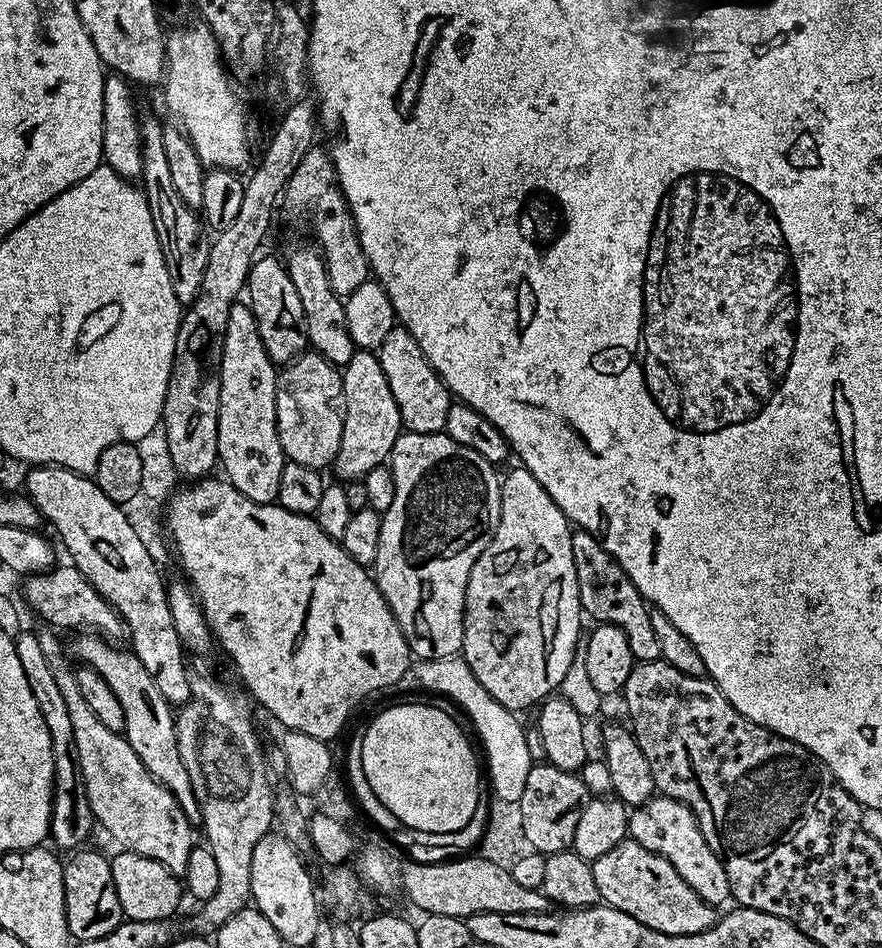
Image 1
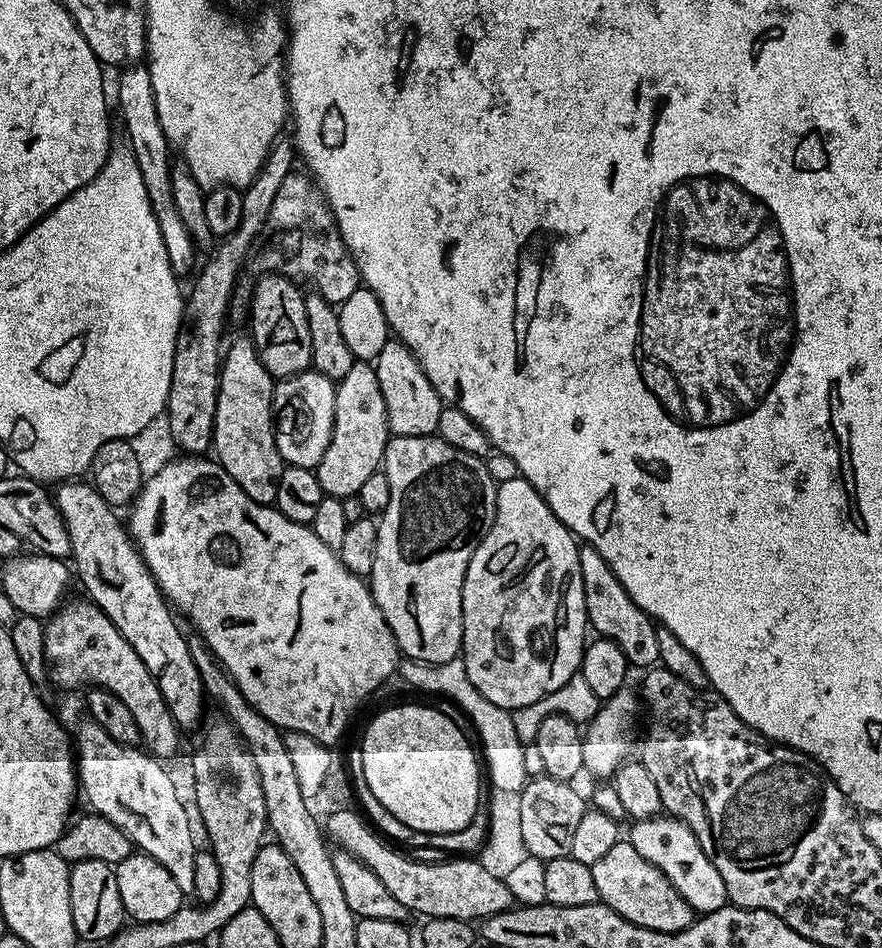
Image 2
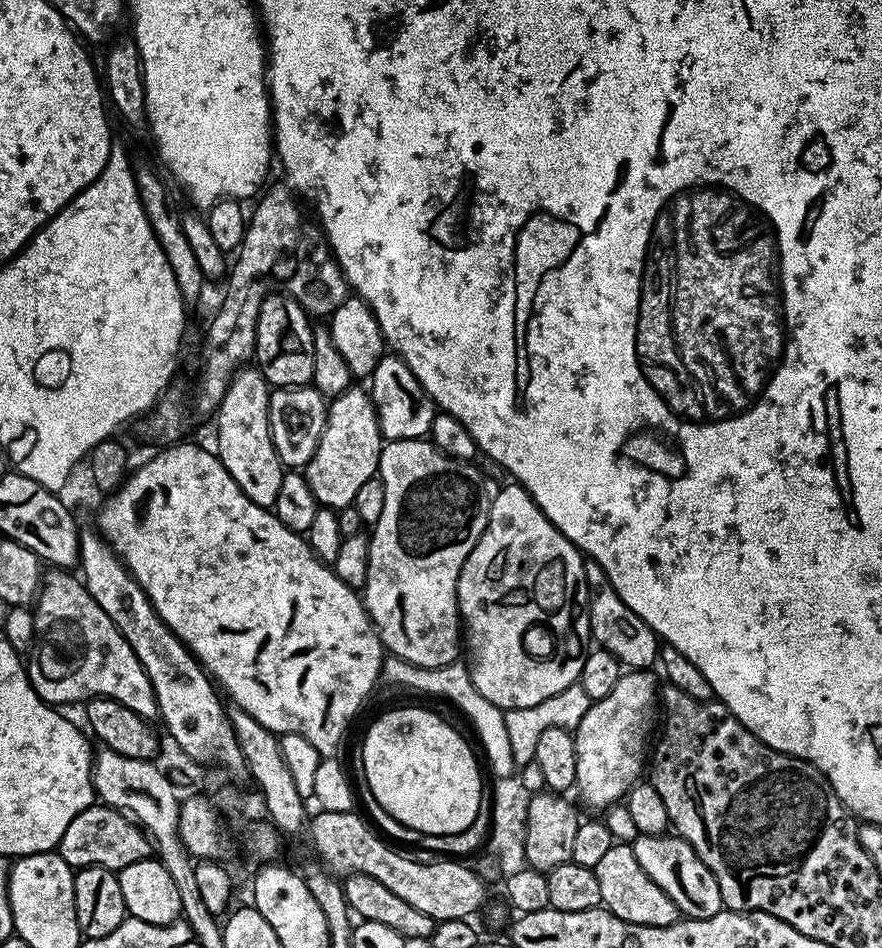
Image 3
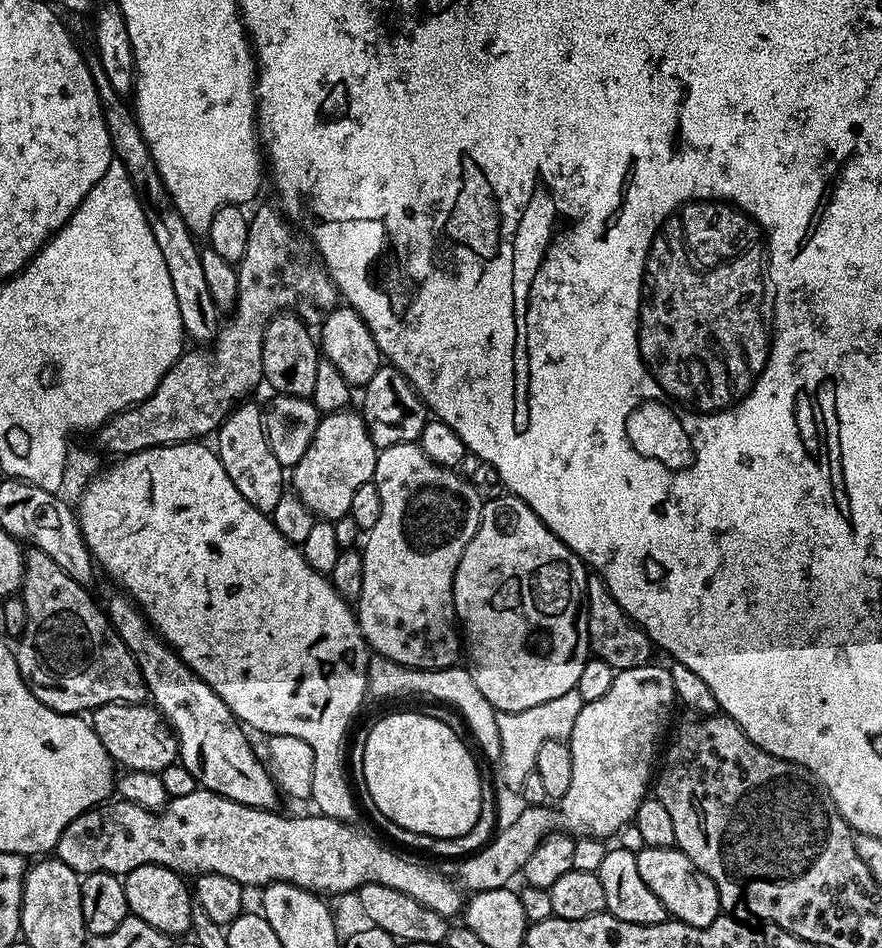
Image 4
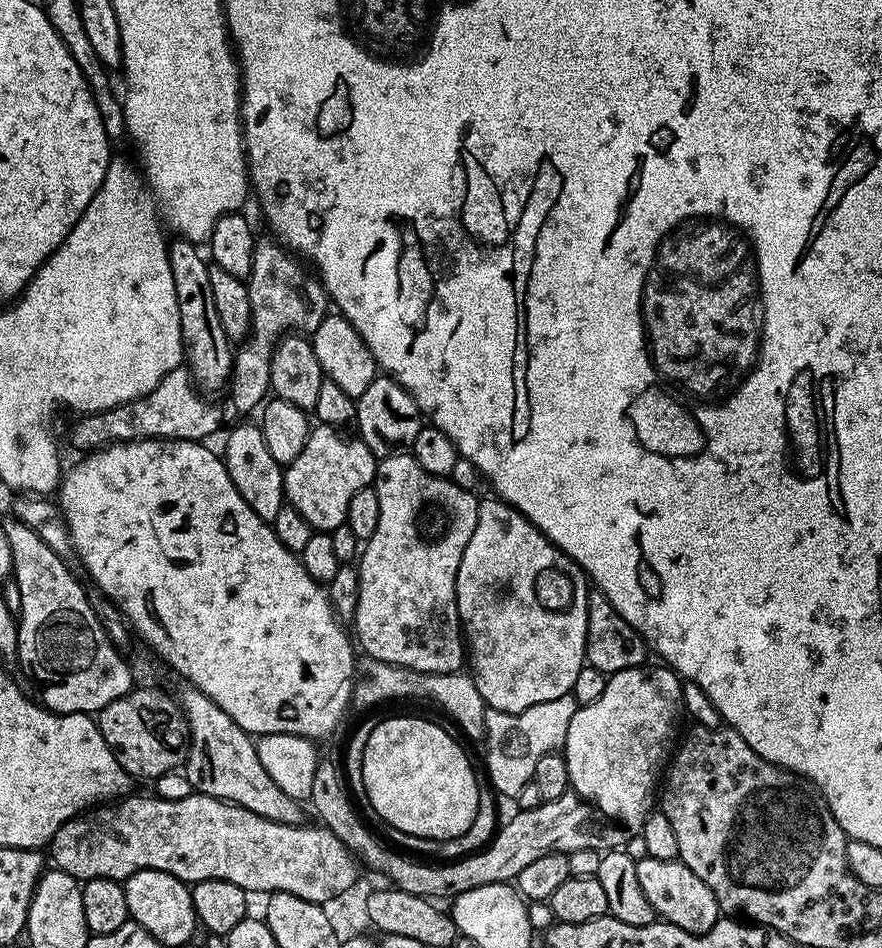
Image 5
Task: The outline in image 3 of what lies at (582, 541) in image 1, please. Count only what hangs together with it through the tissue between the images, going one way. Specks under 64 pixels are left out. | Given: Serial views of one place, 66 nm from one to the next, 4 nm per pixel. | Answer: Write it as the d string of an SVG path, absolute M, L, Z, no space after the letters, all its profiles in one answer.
M585 559L584 569L588 579L588 631L591 639L599 647L614 654L614 658L618 658L618 662L625 669L651 669L657 663L662 647L654 630L650 630L650 626L646 626L646 622L642 622L642 618L638 618L638 614L634 614L634 610L630 610L630 606L626 606L626 602L622 602L622 598L618 598L618 590L614 590L614 586L610 586L610 582L606 578L602 566L598 566L598 562Z

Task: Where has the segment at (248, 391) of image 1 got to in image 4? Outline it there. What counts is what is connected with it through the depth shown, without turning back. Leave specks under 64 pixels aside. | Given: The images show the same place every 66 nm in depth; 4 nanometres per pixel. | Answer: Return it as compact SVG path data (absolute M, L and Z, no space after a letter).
M252 402L237 404L231 414L224 419L215 437L215 440L217 439L215 447L218 449L226 474L230 474L230 482L238 486L238 494L242 494L242 498L246 498L250 506L254 506L260 512L271 514L278 498L282 498L286 491L286 472L278 458L274 458L268 445L261 405L248 403Z

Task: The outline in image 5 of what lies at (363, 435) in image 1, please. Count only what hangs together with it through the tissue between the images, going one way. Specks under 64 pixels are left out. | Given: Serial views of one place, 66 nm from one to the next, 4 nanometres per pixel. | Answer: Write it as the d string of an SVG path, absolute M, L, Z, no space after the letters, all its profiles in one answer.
M320 424L309 431L306 438L306 446L302 446L302 454L294 458L284 468L284 499L306 522L310 522L313 530L318 532L332 532L338 526L342 526L348 519L350 510L350 498L358 494L358 490L369 487L376 479L376 466L378 458L362 442L359 435L343 436L345 433L339 428L333 428L331 424Z

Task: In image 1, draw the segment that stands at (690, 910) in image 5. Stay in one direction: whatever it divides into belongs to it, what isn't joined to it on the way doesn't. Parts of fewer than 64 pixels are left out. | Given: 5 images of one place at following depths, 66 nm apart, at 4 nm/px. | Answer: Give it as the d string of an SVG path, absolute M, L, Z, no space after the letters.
M659 794L631 809L628 818L628 836L638 846L646 846L654 854L666 858L674 870L682 876L682 882L701 896L707 904L721 906L729 903L732 891L726 878L726 870L721 853L710 850L692 811L682 802Z

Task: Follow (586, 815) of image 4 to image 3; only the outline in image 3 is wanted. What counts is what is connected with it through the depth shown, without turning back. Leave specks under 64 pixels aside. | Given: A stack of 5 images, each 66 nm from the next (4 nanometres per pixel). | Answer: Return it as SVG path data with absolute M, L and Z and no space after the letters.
M628 670L621 675L618 686L606 694L606 698L592 701L586 710L582 722L574 730L576 753L578 754L578 774L576 788L580 796L592 808L607 810L621 803L627 797L629 788L641 779L640 771L646 768L646 753L650 748L648 735L652 732L652 723L658 720L658 683L655 671Z

